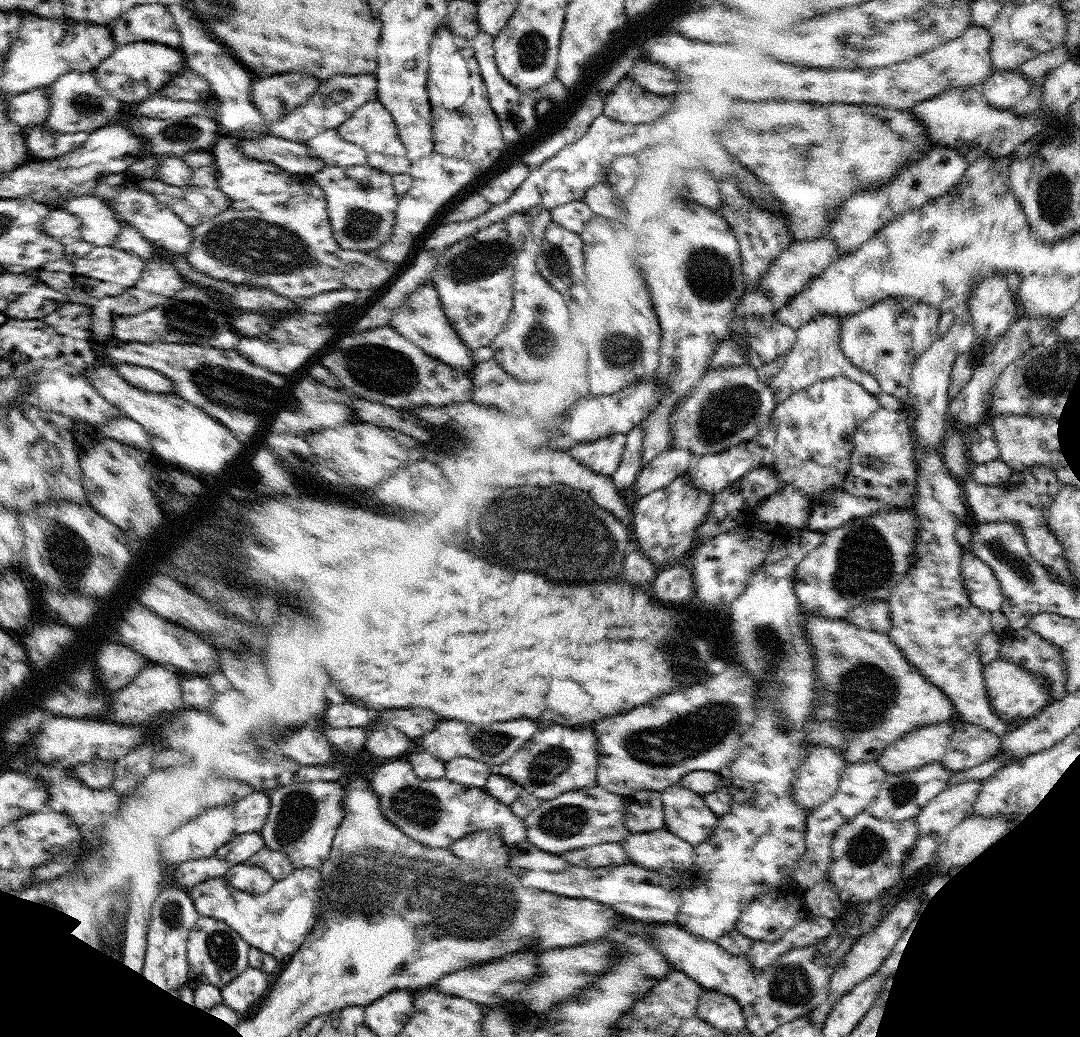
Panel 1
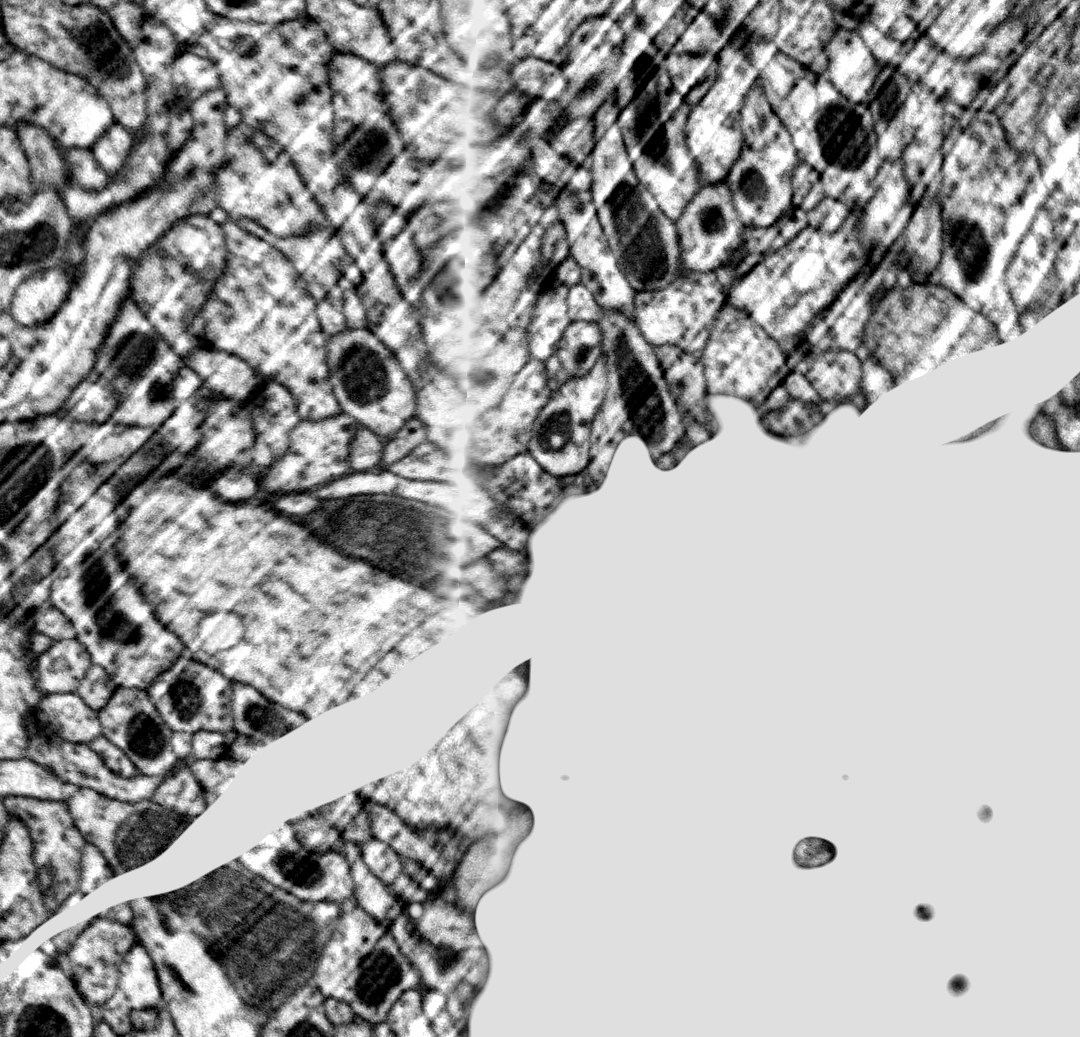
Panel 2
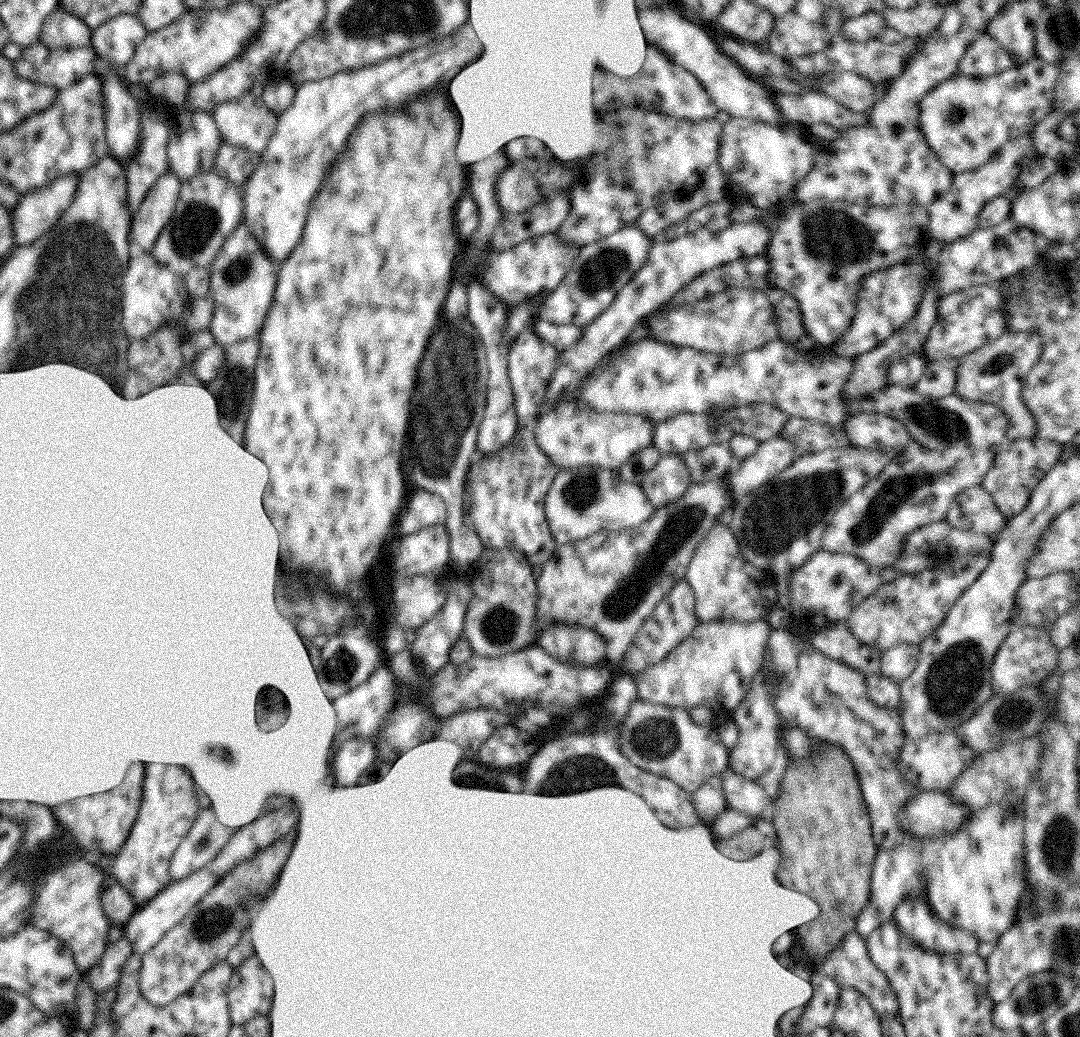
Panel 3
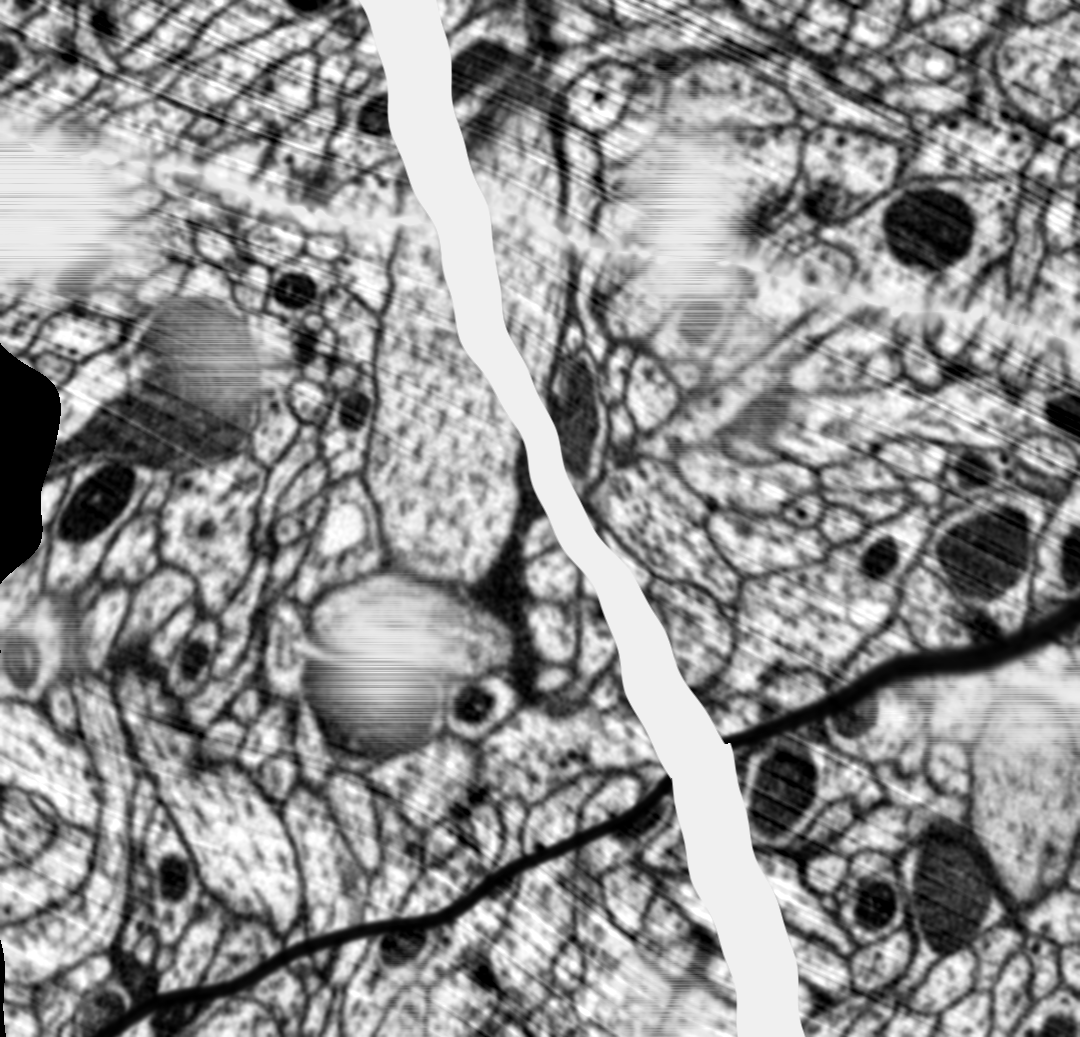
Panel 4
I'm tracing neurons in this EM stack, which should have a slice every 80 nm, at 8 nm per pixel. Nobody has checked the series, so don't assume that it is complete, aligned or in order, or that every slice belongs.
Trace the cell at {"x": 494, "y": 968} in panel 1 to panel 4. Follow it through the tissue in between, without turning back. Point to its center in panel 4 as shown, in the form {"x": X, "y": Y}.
{"x": 158, "y": 290}

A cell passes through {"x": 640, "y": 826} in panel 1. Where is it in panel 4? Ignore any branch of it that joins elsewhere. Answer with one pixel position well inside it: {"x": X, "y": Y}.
{"x": 325, "y": 248}

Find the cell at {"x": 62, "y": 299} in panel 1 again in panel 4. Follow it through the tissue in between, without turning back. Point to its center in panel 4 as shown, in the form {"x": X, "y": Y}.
{"x": 568, "y": 973}

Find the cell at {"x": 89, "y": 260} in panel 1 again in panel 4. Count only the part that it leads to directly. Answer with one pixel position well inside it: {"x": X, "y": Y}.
{"x": 626, "y": 894}

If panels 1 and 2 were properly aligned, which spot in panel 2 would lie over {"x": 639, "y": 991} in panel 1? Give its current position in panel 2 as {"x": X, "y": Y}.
{"x": 10, "y": 831}

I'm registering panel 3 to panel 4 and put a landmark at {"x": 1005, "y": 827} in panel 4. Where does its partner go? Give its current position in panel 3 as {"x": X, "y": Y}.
{"x": 800, "y": 858}

